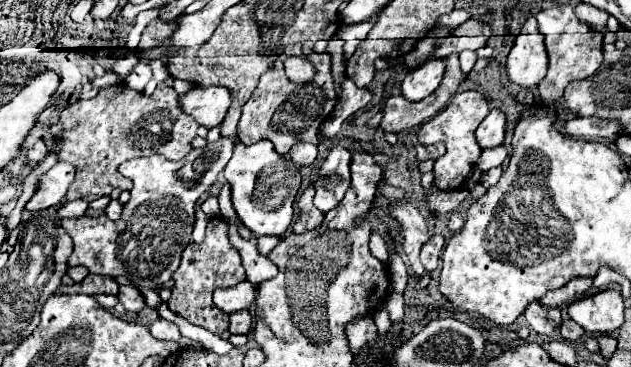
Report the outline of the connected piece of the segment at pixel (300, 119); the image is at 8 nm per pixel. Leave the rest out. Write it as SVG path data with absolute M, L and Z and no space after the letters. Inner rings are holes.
M289 45L283 49L283 53L277 57L277 61L273 63L273 67L261 75L259 85L255 87L253 95L249 97L249 101L243 105L243 113L241 113L241 121L239 121L239 141L241 143L257 143L261 139L269 139L273 141L275 149L279 155L285 155L293 143L297 141L307 141L307 143L319 143L317 139L317 131L319 125L323 123L323 119L327 119L335 107L335 95L319 95L319 81L329 81L329 73L331 73L331 55L329 53L311 53L309 59L317 69L315 79L309 83L293 83L287 79L285 75L285 59L291 55L301 55L295 53L295 45Z

